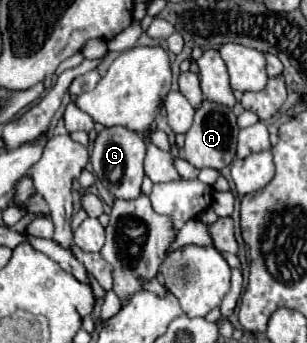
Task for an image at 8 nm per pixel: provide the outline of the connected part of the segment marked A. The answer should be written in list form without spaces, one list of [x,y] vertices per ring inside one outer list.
[[[203,101],[203,105],[195,111],[195,121],[193,121],[191,129],[185,133],[183,155],[197,169],[211,167],[211,169],[219,171],[225,165],[231,165],[235,159],[237,133],[239,133],[239,127],[237,127],[237,117],[235,117],[233,109],[219,105],[219,103]]]

